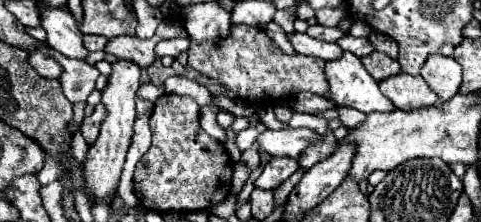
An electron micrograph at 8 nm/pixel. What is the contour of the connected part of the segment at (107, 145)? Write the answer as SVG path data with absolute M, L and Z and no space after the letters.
M116 59L112 63L112 73L108 77L108 85L102 91L102 105L106 107L106 117L100 125L100 135L98 135L96 143L88 149L88 157L82 165L82 169L84 169L84 187L96 199L104 199L104 197L108 197L110 193L114 193L118 189L118 181L120 181L124 159L126 159L126 151L128 151L130 139L134 135L134 129L132 129L134 119L136 119L134 95L138 91L138 85L140 85L138 65L132 63L132 61Z

